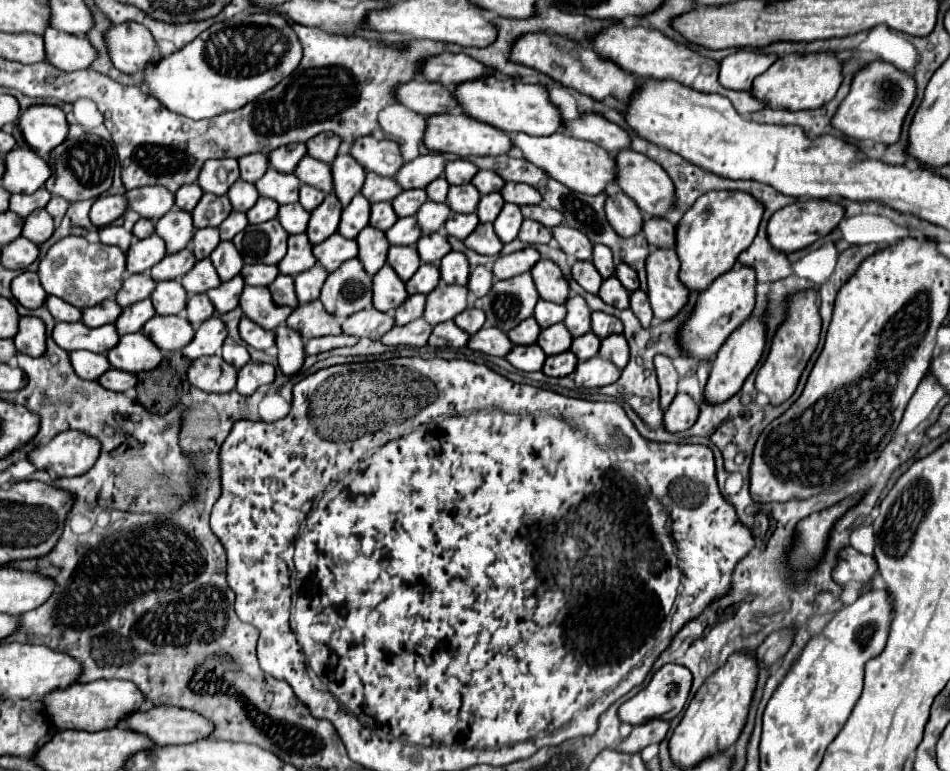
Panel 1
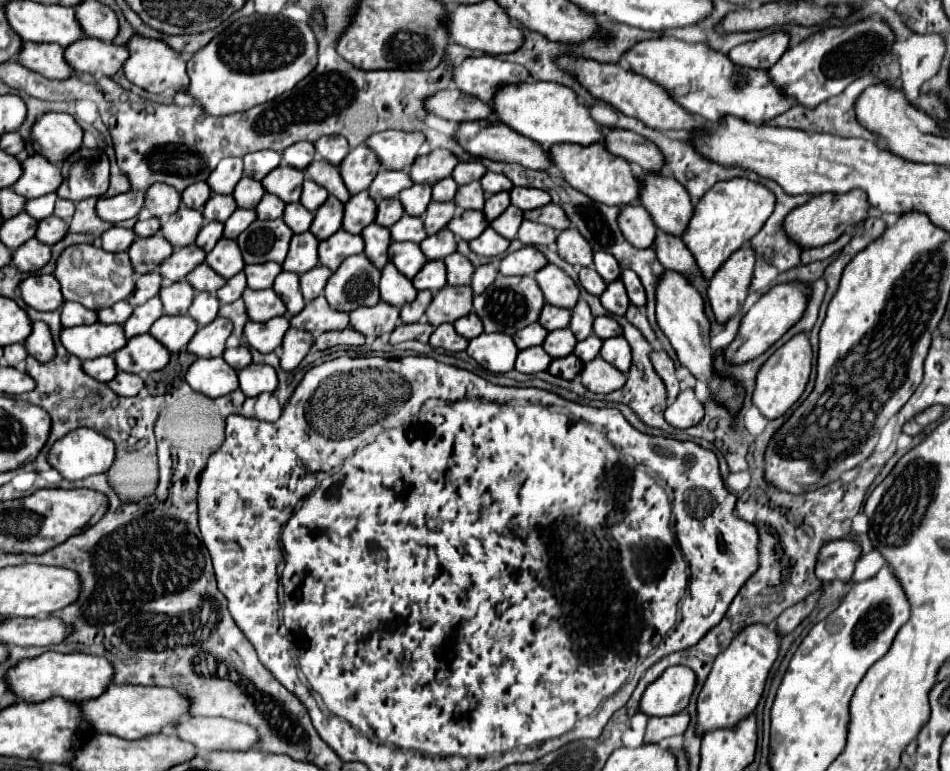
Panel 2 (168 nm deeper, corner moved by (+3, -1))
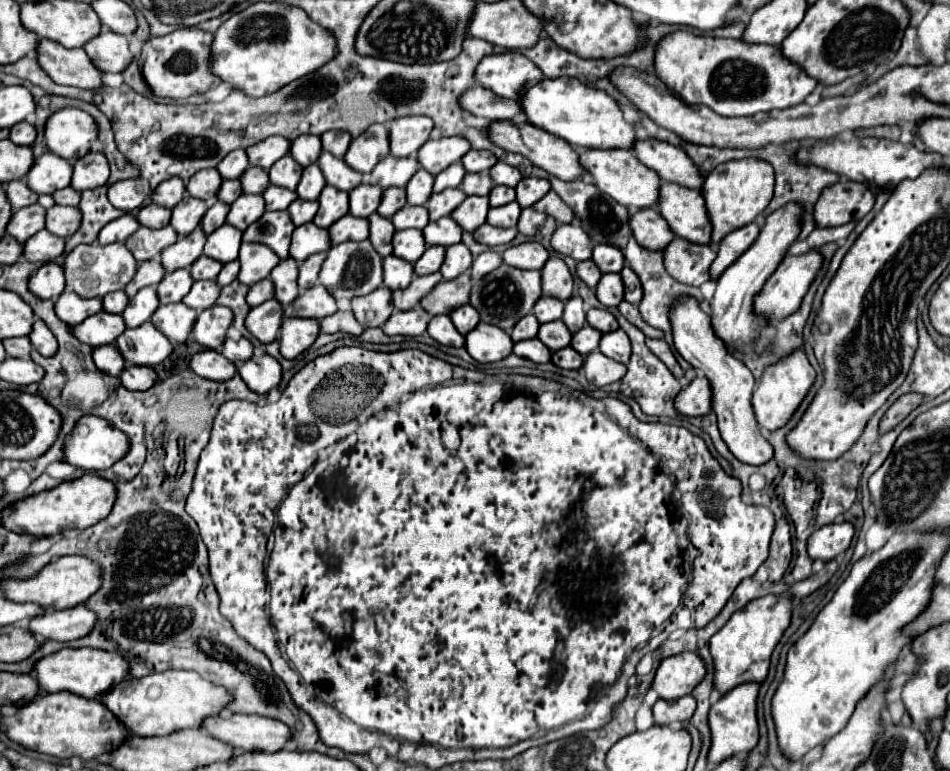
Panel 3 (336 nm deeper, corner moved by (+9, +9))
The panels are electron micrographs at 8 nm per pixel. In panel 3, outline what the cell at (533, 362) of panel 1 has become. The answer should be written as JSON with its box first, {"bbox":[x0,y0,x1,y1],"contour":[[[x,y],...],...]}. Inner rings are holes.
{"bbox":[514,339,552,363],"contour":[[[528,339],[528,341],[518,341],[514,345],[514,353],[518,357],[526,357],[534,363],[548,363],[552,351],[540,341],[540,339]]]}

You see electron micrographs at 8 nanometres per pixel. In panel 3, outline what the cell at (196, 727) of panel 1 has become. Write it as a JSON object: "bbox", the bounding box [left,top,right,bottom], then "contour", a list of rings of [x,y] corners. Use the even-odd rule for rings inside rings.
{"bbox":[206,713,290,753],"contour":[[[234,713],[230,717],[206,719],[206,733],[222,739],[224,743],[234,745],[240,751],[266,751],[276,753],[286,747],[290,741],[290,729],[276,719],[260,715],[242,715]]]}

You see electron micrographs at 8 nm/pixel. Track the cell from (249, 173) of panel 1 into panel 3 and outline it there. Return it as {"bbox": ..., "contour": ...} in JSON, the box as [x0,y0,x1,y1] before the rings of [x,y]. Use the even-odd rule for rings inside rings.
{"bbox":[248,137,290,171],"contour":[[[268,137],[252,147],[248,147],[250,165],[260,165],[266,171],[284,155],[290,153],[290,141],[284,137]]]}

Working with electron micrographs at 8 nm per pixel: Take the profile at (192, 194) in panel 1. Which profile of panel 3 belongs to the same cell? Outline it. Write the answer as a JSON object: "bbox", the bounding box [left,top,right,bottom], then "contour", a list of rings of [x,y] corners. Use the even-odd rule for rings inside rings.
{"bbox":[188,169,222,201],"contour":[[[206,169],[206,171],[198,171],[198,175],[194,175],[188,181],[188,193],[196,199],[204,199],[210,201],[216,197],[218,187],[222,185],[222,177],[218,175],[216,169]]]}

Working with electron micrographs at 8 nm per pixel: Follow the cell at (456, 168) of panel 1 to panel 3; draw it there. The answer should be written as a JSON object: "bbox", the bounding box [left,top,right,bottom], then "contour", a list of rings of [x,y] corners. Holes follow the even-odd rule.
{"bbox":[462,149,498,173],"contour":[[[472,149],[462,157],[462,163],[468,173],[478,173],[478,171],[488,171],[490,167],[494,167],[498,163],[498,159],[492,151],[474,151]]]}

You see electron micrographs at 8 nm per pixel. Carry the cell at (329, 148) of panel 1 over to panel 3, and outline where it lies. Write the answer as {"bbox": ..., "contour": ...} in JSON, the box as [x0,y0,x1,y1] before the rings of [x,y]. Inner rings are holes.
{"bbox":[320,131,352,157],"contour":[[[326,131],[320,139],[322,139],[324,151],[330,151],[336,157],[344,157],[350,147],[352,135],[348,131]]]}

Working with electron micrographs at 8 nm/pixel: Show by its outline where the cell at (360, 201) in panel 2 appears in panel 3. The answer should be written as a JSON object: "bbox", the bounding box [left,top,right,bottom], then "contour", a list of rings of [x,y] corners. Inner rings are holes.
{"bbox":[350,183,382,217],"contour":[[[362,183],[350,191],[350,213],[354,217],[370,217],[382,199],[382,187]]]}

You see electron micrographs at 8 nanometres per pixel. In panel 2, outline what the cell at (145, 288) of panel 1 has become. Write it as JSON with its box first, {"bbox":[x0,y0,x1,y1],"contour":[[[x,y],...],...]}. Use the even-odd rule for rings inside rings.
{"bbox":[126,271,162,307],"contour":[[[158,271],[140,275],[140,277],[136,279],[136,289],[132,291],[132,297],[128,297],[126,301],[128,301],[132,307],[138,307],[138,305],[146,303],[148,299],[152,299],[154,295],[158,295],[160,287],[162,287],[162,277],[160,277]]]}

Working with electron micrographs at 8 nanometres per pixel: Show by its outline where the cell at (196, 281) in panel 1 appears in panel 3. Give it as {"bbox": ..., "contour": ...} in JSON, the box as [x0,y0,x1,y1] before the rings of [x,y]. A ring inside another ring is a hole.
{"bbox":[190,255,224,281],"contour":[[[202,255],[198,261],[192,263],[190,267],[190,273],[192,273],[192,279],[198,281],[198,279],[216,279],[216,275],[220,273],[224,265],[218,263],[216,259],[210,259],[206,255]]]}

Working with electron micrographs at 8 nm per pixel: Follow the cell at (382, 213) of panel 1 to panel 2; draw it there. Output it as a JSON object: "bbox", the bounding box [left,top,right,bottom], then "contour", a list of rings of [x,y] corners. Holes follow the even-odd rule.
{"bbox":[376,197,404,227],"contour":[[[396,197],[394,199],[384,199],[384,201],[378,203],[376,223],[380,223],[382,227],[392,227],[402,215],[404,215],[402,203]]]}

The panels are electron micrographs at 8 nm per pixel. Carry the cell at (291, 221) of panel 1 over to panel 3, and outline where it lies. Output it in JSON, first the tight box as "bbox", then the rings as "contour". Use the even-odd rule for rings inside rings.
{"bbox":[288,199,318,225],"contour":[[[296,199],[290,207],[288,207],[288,213],[294,221],[294,225],[304,225],[304,223],[310,223],[314,219],[318,211],[318,201],[304,201],[304,199]]]}

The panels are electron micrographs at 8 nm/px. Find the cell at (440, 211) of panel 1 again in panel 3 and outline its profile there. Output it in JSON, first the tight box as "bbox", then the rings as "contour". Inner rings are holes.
{"bbox":[426,189,466,221],"contour":[[[446,189],[442,193],[432,193],[426,207],[430,211],[430,221],[436,221],[444,215],[450,215],[462,201],[466,199],[466,193],[462,189]]]}

